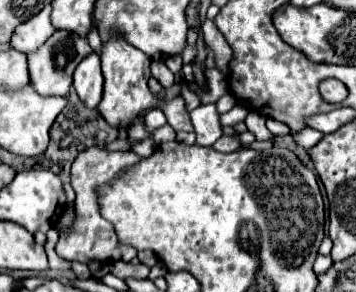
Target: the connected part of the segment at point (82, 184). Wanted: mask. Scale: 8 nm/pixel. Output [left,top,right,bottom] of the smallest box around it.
[56,146,142,262]

